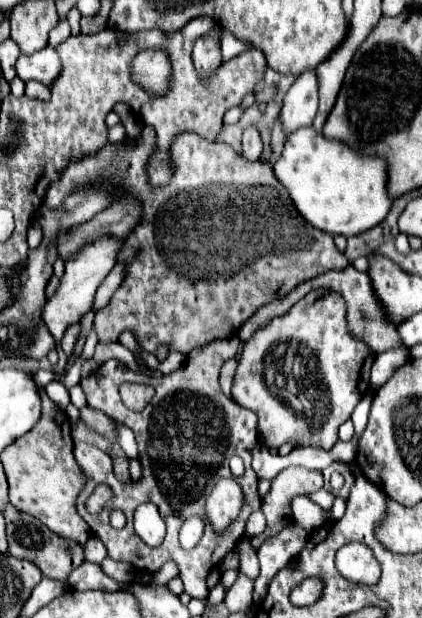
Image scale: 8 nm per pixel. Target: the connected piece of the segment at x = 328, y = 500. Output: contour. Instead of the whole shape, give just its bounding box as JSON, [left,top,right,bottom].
[308,489,334,509]

